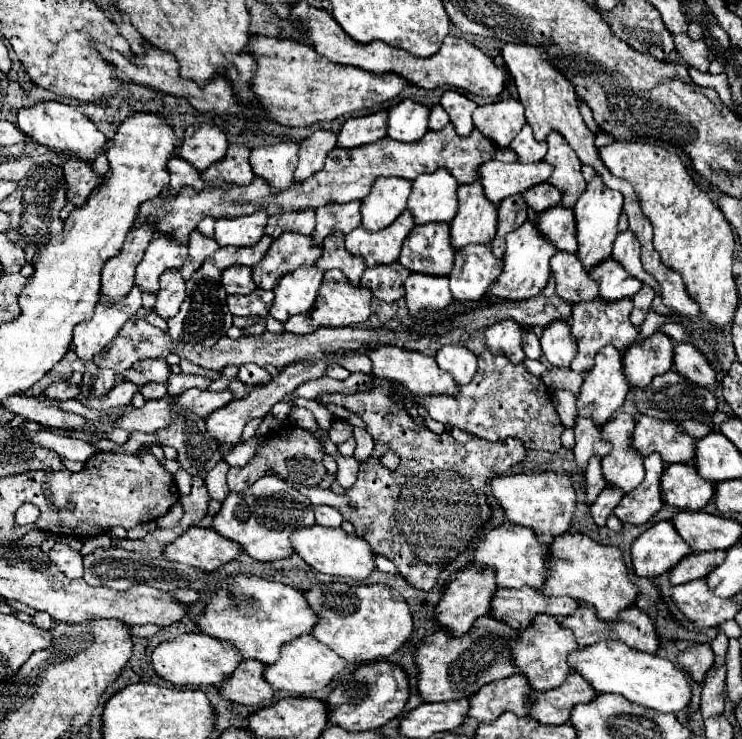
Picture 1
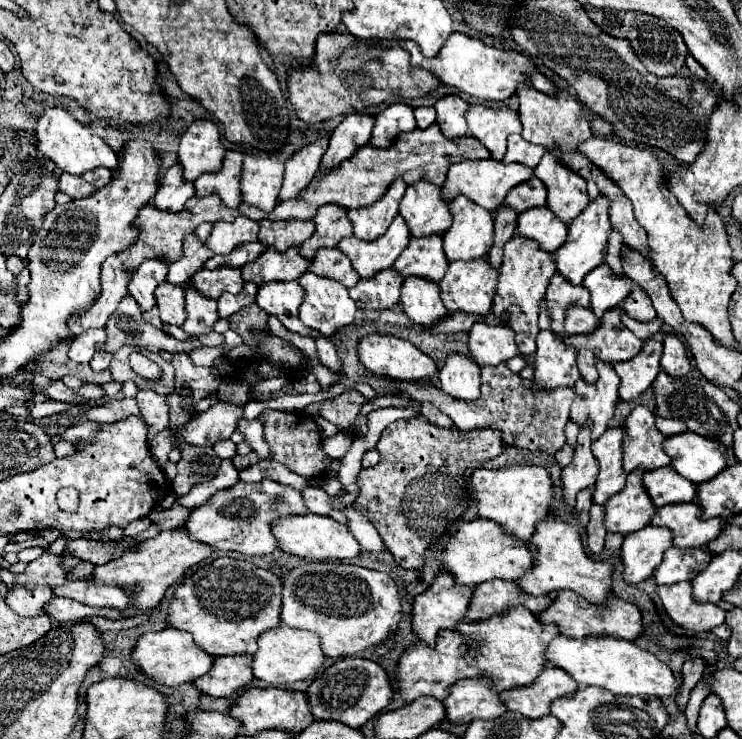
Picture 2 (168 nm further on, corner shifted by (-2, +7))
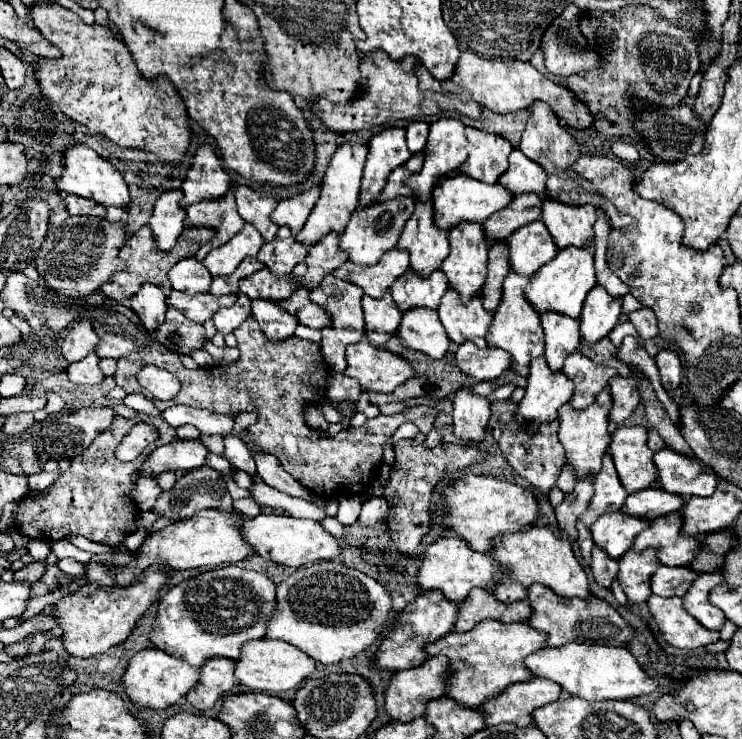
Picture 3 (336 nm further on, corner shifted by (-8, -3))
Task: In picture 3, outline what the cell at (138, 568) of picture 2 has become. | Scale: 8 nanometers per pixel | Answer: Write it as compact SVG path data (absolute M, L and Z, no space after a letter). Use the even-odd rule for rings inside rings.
M150 567L146 577L130 587L102 587L102 585L84 585L72 595L64 595L50 611L56 619L62 633L64 651L72 657L86 659L98 653L106 653L110 647L120 645L132 633L136 621L152 607L158 591L168 581L168 573L158 571L158 567Z

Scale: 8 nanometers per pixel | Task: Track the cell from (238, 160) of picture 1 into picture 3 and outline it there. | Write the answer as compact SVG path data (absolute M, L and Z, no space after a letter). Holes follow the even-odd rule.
M234 187L220 199L188 205L186 207L186 227L214 229L214 237L210 239L210 249L220 247L228 239L232 239L244 227L244 219L240 219L236 211Z

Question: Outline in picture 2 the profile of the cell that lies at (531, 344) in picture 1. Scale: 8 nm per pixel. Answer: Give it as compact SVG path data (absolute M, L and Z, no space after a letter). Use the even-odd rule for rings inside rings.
M514 235L504 245L504 259L502 267L498 269L498 285L494 293L494 305L492 311L496 317L502 317L504 311L510 313L510 319L506 321L508 327L516 333L516 345L522 355L532 355L536 351L536 335L538 335L538 311L540 311L540 299L546 293L548 281L556 271L556 261L550 251L540 249L530 237L518 237Z

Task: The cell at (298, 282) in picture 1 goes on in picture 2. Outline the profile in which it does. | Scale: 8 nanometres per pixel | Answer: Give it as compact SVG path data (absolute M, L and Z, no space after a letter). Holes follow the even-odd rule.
M274 281L274 283L262 285L256 295L256 303L266 313L276 315L288 331L300 333L306 337L320 335L314 329L308 329L306 325L302 325L302 321L298 319L300 301L304 301L304 287L298 281L280 281L280 283Z

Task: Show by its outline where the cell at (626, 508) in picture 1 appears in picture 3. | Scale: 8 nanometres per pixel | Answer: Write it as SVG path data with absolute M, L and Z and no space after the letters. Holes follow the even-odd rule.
M620 511L600 515L590 527L594 543L610 557L620 559L630 547L634 537L648 527L648 521L624 515Z

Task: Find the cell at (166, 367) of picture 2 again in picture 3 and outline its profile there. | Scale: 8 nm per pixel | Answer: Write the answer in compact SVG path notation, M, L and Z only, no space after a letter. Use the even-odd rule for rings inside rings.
M248 317L248 321L244 321L234 331L234 335L238 339L240 349L240 359L236 363L196 371L186 369L180 357L164 349L158 341L150 341L144 349L132 351L130 355L118 359L116 385L120 385L126 393L136 393L136 373L146 365L156 365L160 369L174 373L182 383L182 391L170 403L158 401L152 395L148 395L148 399L152 399L160 411L164 411L168 405L178 403L208 409L222 415L240 415L244 413L244 409L256 409L258 421L248 429L250 441L256 445L256 449L276 455L280 465L300 485L304 485L308 491L322 499L358 495L382 465L384 445L402 423L414 423L424 435L428 435L434 425L438 409L420 405L390 417L378 415L374 419L368 419L362 427L346 429L338 435L316 431L308 427L302 419L306 411L306 401L312 401L312 395L326 397L328 367L324 365L326 361L322 359L320 345L296 337L290 337L282 343L272 343L266 339L266 335L262 335L258 323L254 323L252 317Z

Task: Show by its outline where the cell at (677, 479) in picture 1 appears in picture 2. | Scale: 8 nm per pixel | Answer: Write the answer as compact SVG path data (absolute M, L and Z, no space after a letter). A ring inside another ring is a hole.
M670 465L644 473L644 487L654 505L664 507L668 503L688 503L696 499L696 485L680 477Z

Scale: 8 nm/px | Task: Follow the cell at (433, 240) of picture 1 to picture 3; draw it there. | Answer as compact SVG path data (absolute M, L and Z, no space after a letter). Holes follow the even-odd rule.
M408 271L398 281L394 281L390 293L400 313L404 313L414 307L438 309L446 289L448 289L448 283L442 271L434 271L428 279L422 279L414 271Z

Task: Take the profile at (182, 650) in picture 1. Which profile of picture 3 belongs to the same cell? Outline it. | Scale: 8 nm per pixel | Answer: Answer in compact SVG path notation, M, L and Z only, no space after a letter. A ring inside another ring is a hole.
M150 647L136 653L130 659L130 665L122 675L122 685L126 689L128 699L140 709L166 709L178 703L178 699L182 699L198 683L198 677L200 677L198 669L188 665L184 659L166 655L160 649Z

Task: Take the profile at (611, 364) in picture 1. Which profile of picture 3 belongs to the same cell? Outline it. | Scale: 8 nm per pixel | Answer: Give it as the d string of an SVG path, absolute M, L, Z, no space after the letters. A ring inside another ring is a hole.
M604 389L596 395L596 401L582 409L582 411L574 411L570 405L564 405L562 411L558 411L558 439L562 441L562 447L566 451L566 463L572 465L576 479L584 479L588 475L596 475L602 467L602 455L606 453L608 445L610 445L610 431L608 431L608 411L612 407L612 399L610 399L610 391Z

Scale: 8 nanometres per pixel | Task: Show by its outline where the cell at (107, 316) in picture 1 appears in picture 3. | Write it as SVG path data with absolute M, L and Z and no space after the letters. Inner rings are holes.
M92 351L90 355L86 355L82 361L68 365L66 375L72 383L82 383L82 385L98 385L104 381L104 373L98 367L98 355Z

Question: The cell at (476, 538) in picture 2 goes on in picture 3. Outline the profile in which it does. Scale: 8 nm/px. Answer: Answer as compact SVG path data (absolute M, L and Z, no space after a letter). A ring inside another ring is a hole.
M440 537L432 545L428 545L422 555L422 565L418 569L418 585L424 591L442 591L444 597L452 603L462 603L472 587L494 589L498 585L498 561L490 553L472 551L460 537Z

